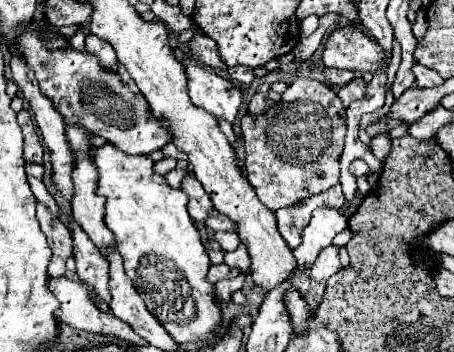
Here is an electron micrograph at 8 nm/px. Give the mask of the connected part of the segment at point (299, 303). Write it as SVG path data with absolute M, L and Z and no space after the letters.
M288 290L286 292L286 306L288 306L288 312L292 316L294 334L306 332L306 320L308 320L308 308L310 308L308 302L296 290Z

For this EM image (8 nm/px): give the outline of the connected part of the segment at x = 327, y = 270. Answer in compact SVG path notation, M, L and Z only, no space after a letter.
M330 245L320 252L316 262L312 264L312 274L310 280L312 282L320 282L320 280L328 280L330 276L334 276L338 270L342 268L339 258L339 248Z

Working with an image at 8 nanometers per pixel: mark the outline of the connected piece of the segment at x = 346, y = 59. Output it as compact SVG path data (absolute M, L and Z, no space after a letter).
M354 26L334 30L322 54L322 62L328 68L344 68L370 74L386 68L388 60L390 54L380 48L380 44L372 40L362 28Z

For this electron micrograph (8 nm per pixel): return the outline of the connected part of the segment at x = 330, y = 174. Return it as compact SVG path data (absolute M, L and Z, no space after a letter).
M296 78L280 102L264 114L244 114L240 120L246 150L246 174L260 202L272 212L292 206L338 184L338 158L344 148L344 106L322 82Z

